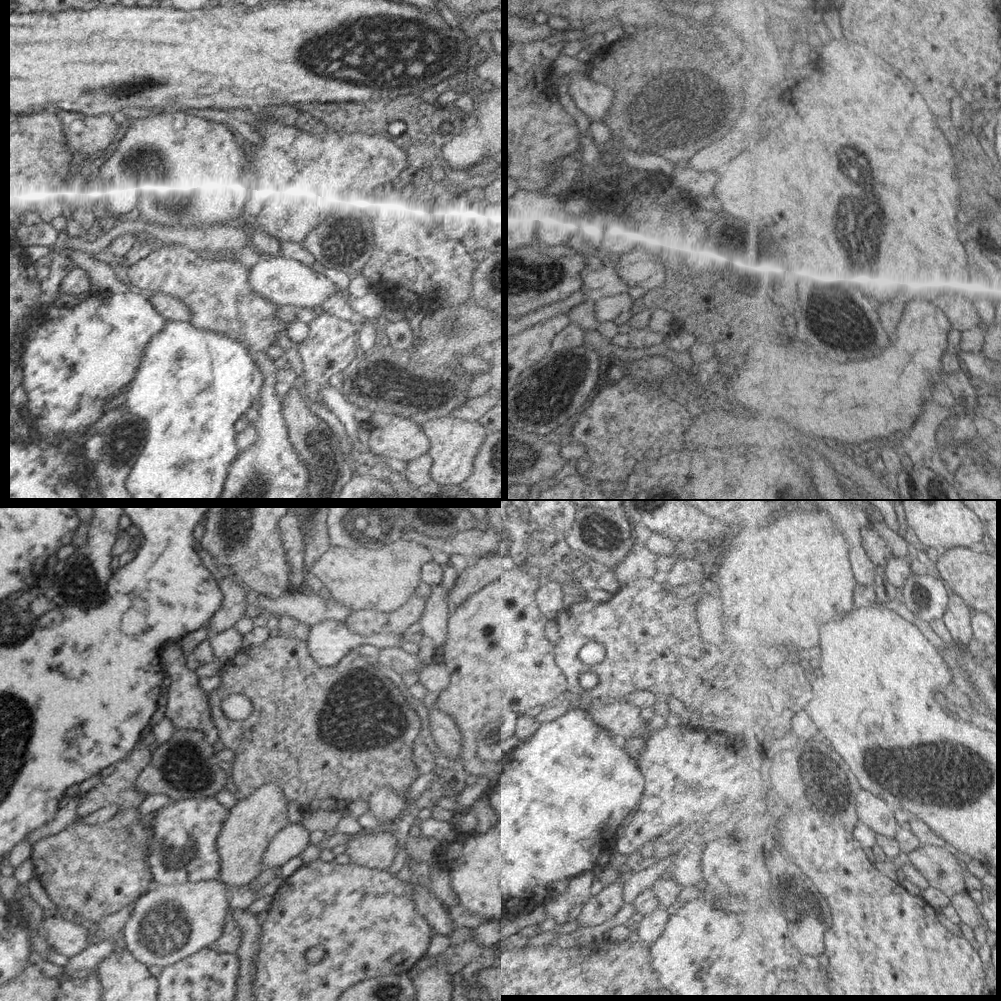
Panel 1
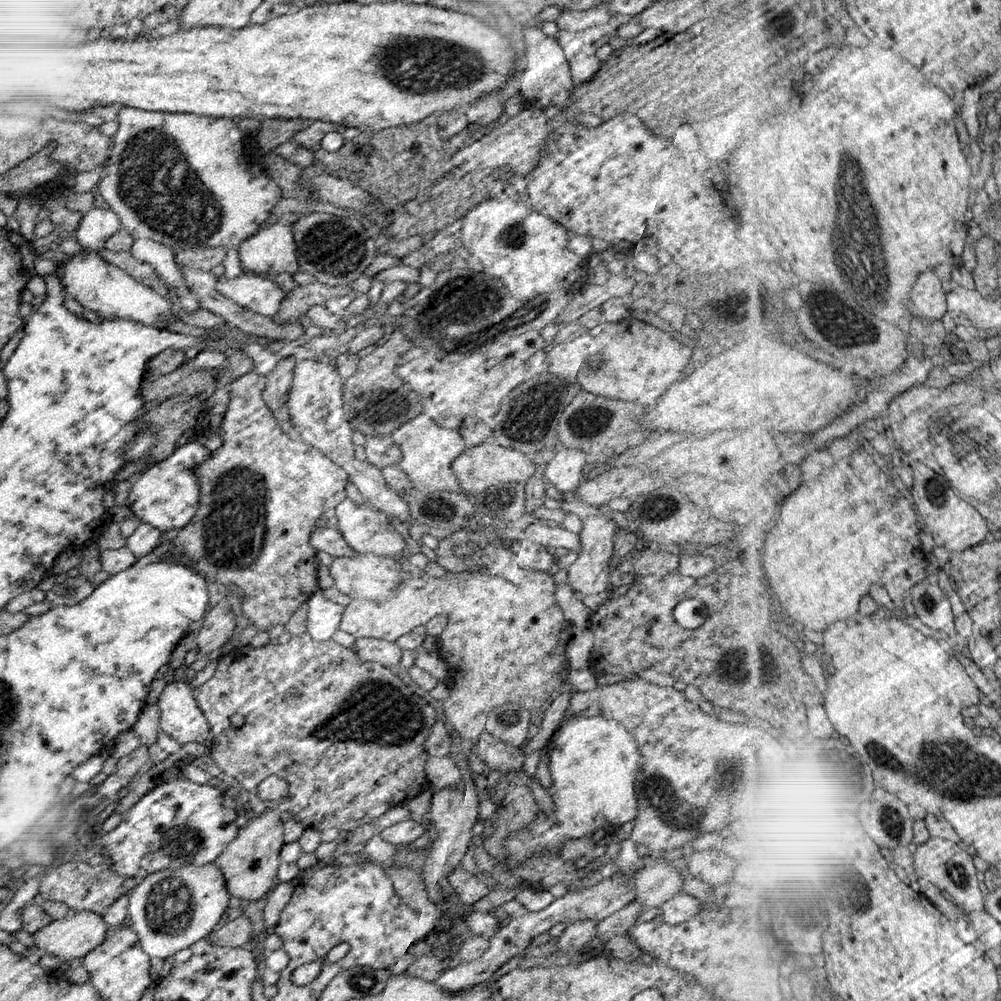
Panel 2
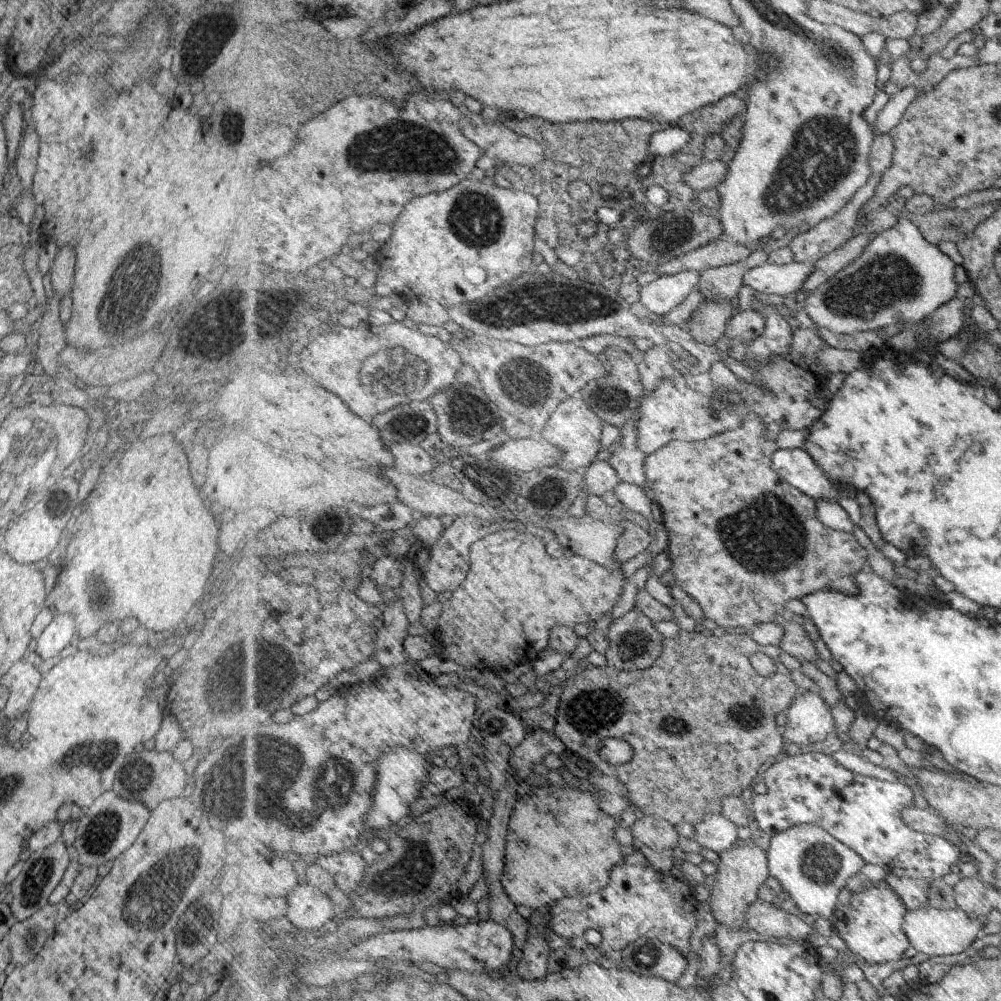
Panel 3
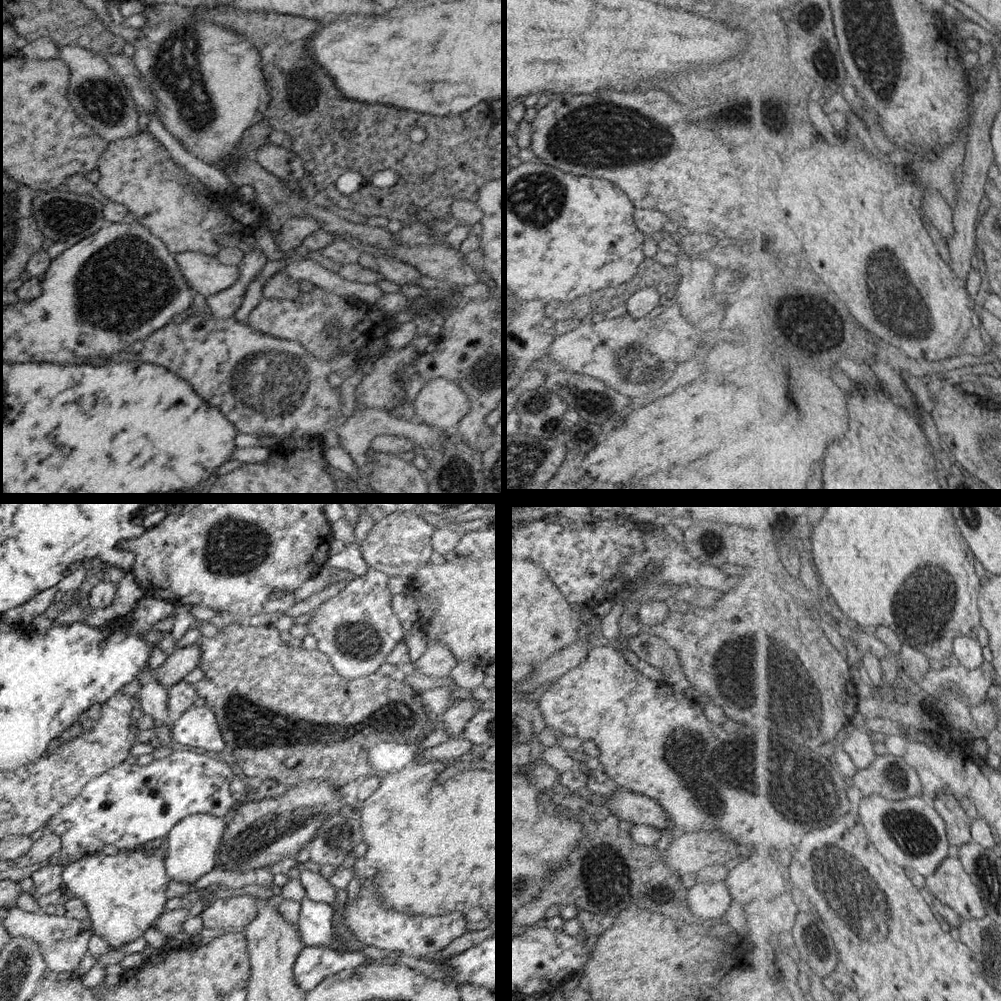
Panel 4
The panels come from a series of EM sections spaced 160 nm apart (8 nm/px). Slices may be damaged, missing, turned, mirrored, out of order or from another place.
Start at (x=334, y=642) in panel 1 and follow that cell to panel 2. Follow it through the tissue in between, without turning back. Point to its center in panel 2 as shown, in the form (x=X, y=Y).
(x=323, y=617)

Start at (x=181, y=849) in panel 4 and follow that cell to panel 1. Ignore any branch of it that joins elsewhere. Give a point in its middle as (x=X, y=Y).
(x=172, y=922)

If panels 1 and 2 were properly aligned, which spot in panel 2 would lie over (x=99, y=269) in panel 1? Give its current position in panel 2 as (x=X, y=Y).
(x=80, y=280)

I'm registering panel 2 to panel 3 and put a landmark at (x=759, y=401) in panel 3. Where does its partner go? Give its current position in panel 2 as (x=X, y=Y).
(x=238, y=410)

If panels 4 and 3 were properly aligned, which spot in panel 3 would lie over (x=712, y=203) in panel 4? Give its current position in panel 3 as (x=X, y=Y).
(x=294, y=215)

